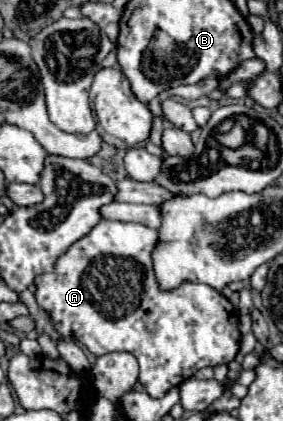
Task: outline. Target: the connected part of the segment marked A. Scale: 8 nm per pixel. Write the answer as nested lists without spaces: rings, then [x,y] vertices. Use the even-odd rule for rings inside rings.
[[[101,219],[89,235],[67,249],[51,273],[43,273],[35,279],[35,299],[47,311],[51,325],[63,339],[77,339],[97,357],[111,351],[133,353],[141,367],[139,383],[151,397],[163,397],[171,387],[181,385],[199,369],[233,361],[239,351],[241,331],[239,311],[209,285],[187,283],[171,293],[159,293],[155,275],[151,273],[151,245],[155,245],[155,233],[155,229],[141,223]]]

